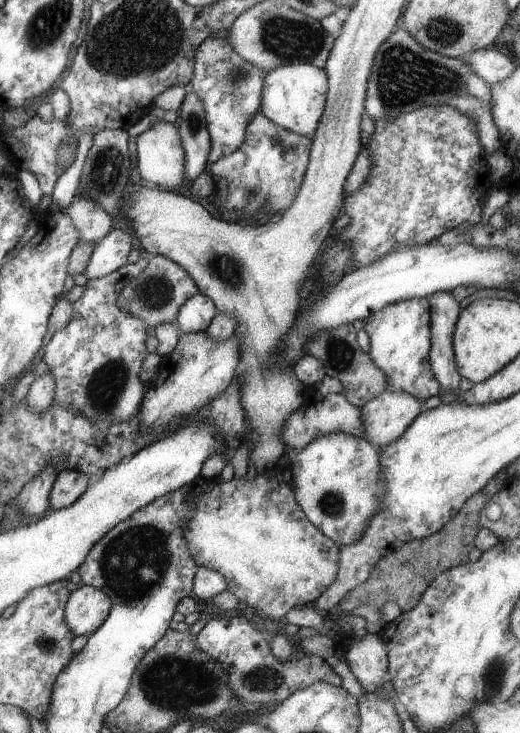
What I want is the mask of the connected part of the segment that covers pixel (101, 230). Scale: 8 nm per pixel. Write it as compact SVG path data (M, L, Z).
M76 193L69 206L60 208L61 212L72 218L78 232L80 241L98 243L112 228L112 217L99 204L93 203L90 198Z

